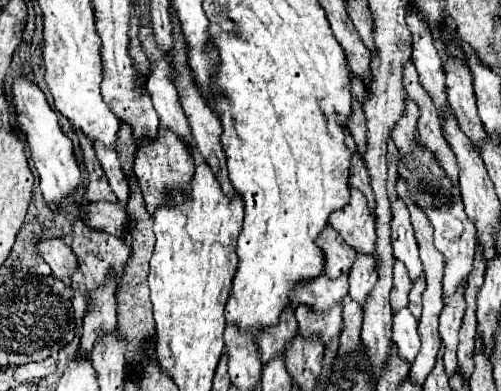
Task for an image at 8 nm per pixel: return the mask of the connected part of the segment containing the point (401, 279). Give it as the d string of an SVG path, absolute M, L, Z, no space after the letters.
M395 262L393 268L393 288L391 288L391 306L393 310L401 310L409 304L409 290L411 290L411 278L403 262Z

